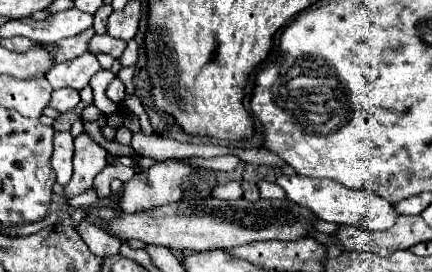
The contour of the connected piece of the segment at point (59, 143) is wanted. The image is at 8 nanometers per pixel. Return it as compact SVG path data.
M56 131L54 135L54 155L52 155L52 167L56 171L58 183L66 185L72 177L72 155L74 155L74 137L70 131Z

